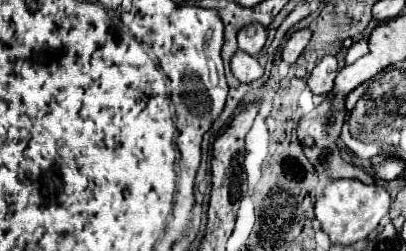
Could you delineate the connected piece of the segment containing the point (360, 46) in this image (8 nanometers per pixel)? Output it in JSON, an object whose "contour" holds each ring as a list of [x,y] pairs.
{"contour":[[[361,39],[361,41],[357,41],[357,43],[353,43],[353,45],[349,47],[347,57],[345,57],[345,63],[347,63],[347,65],[351,65],[351,63],[355,63],[359,57],[363,57],[363,55],[367,55],[367,53],[369,53],[367,41],[365,41],[365,39]]]}

